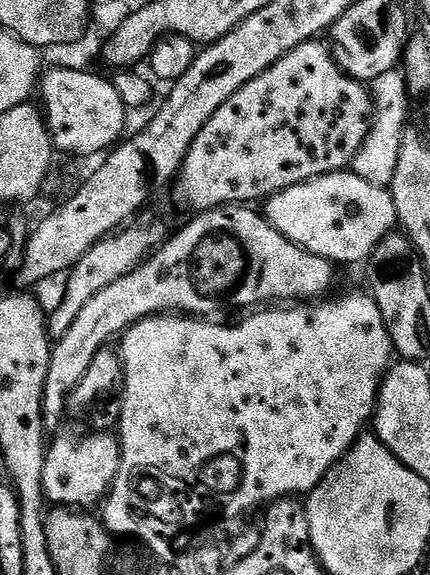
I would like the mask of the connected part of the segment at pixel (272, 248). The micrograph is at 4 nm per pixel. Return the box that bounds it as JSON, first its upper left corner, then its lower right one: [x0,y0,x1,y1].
[43,204,336,431]

